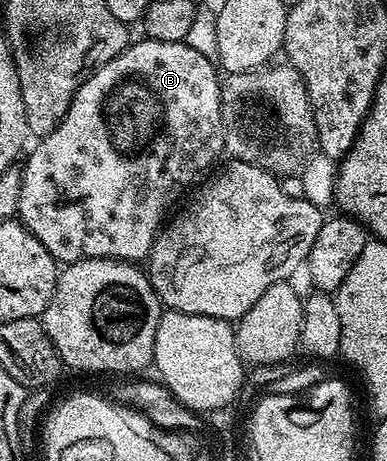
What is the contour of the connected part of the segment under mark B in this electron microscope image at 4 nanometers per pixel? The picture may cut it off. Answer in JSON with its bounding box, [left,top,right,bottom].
[18,39,224,265]

